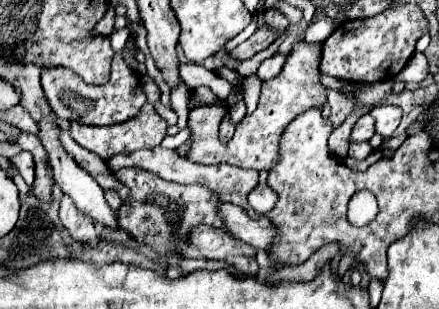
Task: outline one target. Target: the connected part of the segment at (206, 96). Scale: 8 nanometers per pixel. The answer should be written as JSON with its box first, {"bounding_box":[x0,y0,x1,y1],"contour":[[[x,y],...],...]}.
{"bounding_box":[192,86,218,104],"contour":[[[206,86],[196,88],[192,94],[200,100],[200,104],[216,104],[216,102],[218,102],[218,98],[216,98],[216,96],[212,94],[212,90],[210,90],[210,88],[206,88]]]}

